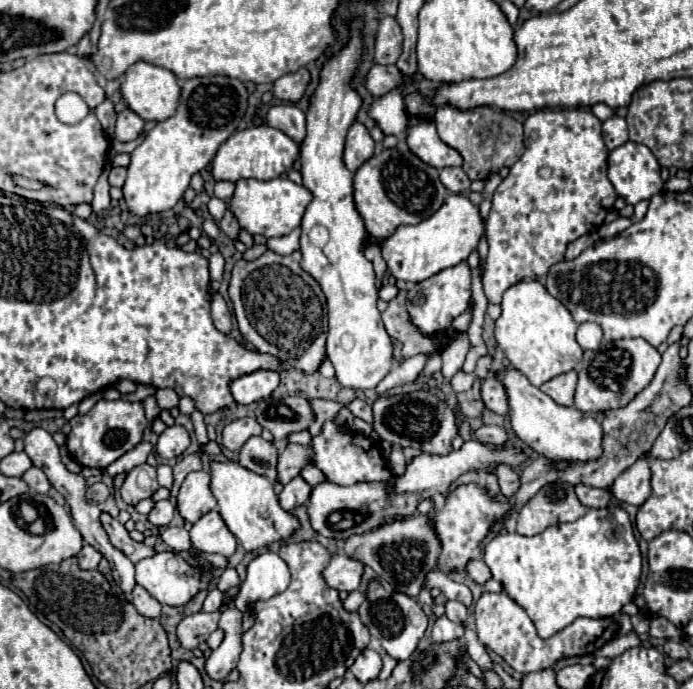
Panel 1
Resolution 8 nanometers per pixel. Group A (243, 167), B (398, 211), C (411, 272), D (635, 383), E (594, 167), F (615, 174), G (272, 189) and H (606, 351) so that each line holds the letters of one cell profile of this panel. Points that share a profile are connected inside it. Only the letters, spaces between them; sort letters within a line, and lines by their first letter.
A
B
C
D H
E
F
G

